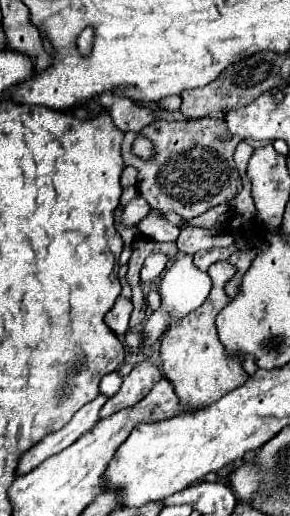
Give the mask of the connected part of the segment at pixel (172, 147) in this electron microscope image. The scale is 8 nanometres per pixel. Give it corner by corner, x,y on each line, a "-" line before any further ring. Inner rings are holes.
203,117
187,121
155,121
141,131
155,143
157,155
153,161
137,159
131,153
137,133
127,131
123,137
123,161
137,169
137,191
149,203
151,209
161,213
173,211
183,219
197,217
207,209
227,203
241,191
241,177
233,161
233,153
239,145
237,135
229,135
225,143
219,139
227,135
227,123
221,117

